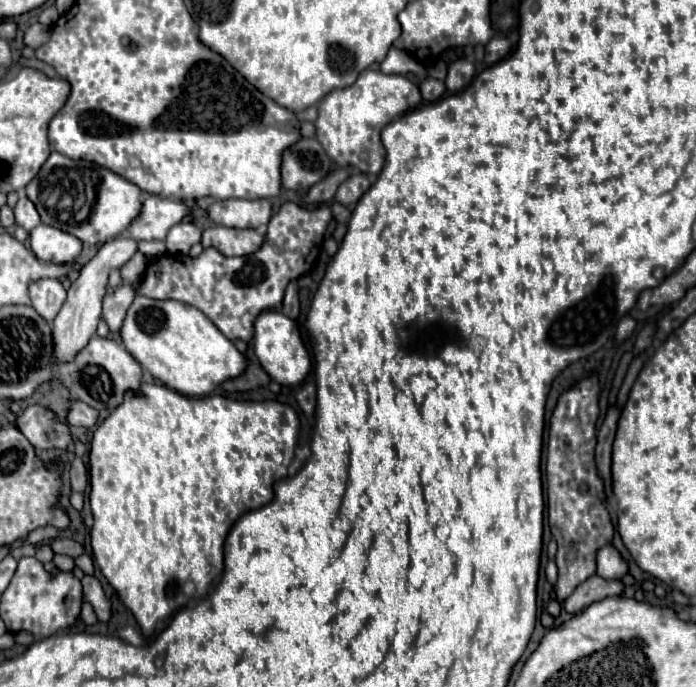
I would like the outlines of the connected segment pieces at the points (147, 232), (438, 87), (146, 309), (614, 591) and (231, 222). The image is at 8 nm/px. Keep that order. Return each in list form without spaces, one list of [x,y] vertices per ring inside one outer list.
[[[147,195],[143,201],[141,215],[129,227],[129,235],[135,241],[163,239],[167,235],[167,231],[175,223],[183,221],[189,213],[191,213],[191,209],[179,199]]]
[[[425,79],[419,83],[419,89],[421,89],[421,95],[427,103],[433,103],[433,101],[439,101],[443,95],[445,95],[445,83],[439,81],[439,79]]]
[[[137,295],[123,321],[121,339],[127,351],[159,381],[187,397],[209,395],[217,385],[239,377],[247,359],[199,309],[181,301],[157,301]]]
[[[593,575],[585,583],[581,583],[569,599],[565,599],[563,607],[567,613],[579,613],[581,609],[589,607],[595,601],[601,601],[605,597],[617,597],[621,593],[623,593],[621,581],[607,581],[599,579],[599,575]]]
[[[225,199],[209,207],[209,219],[213,223],[235,229],[257,229],[259,225],[267,225],[271,215],[273,205],[269,199]]]

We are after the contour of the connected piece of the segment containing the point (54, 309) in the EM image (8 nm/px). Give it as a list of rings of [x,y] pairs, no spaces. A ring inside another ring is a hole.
[[[39,279],[29,285],[33,309],[49,323],[49,315],[57,315],[65,303],[67,291],[57,279]]]

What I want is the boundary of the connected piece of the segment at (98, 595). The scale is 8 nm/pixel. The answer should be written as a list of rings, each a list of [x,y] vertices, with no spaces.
[[[85,575],[81,579],[81,583],[83,583],[83,599],[93,605],[99,621],[107,623],[109,617],[111,617],[111,605],[107,601],[105,593],[103,593],[103,587],[101,587],[99,579],[93,577],[93,575]]]

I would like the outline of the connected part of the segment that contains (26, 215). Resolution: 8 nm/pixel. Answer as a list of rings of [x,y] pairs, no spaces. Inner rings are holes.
[[[23,191],[19,193],[19,201],[15,205],[15,223],[27,231],[31,231],[33,227],[37,227],[41,223],[35,205],[29,201],[29,197],[25,197]]]

